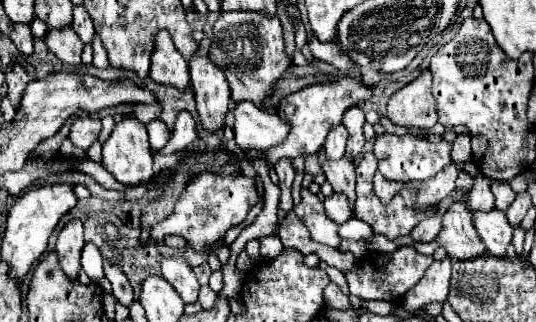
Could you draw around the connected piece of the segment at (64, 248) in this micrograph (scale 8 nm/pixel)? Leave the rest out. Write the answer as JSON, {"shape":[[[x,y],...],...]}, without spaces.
{"shape":[[[74,218],[60,230],[58,240],[56,240],[58,260],[68,278],[78,276],[82,246],[84,246],[84,228],[82,228],[82,222]]]}

